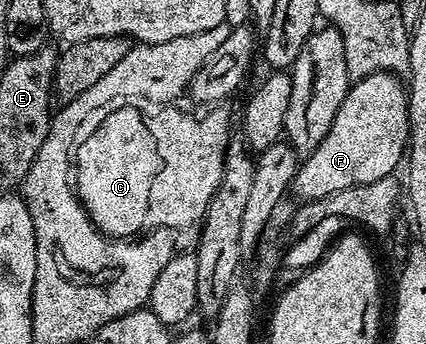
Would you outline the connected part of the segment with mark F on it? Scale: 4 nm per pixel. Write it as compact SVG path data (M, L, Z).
M378 73L354 81L327 136L298 165L292 193L314 202L352 186L375 184L375 180L390 177L400 162L402 165L409 145L409 96L402 79L394 73Z

